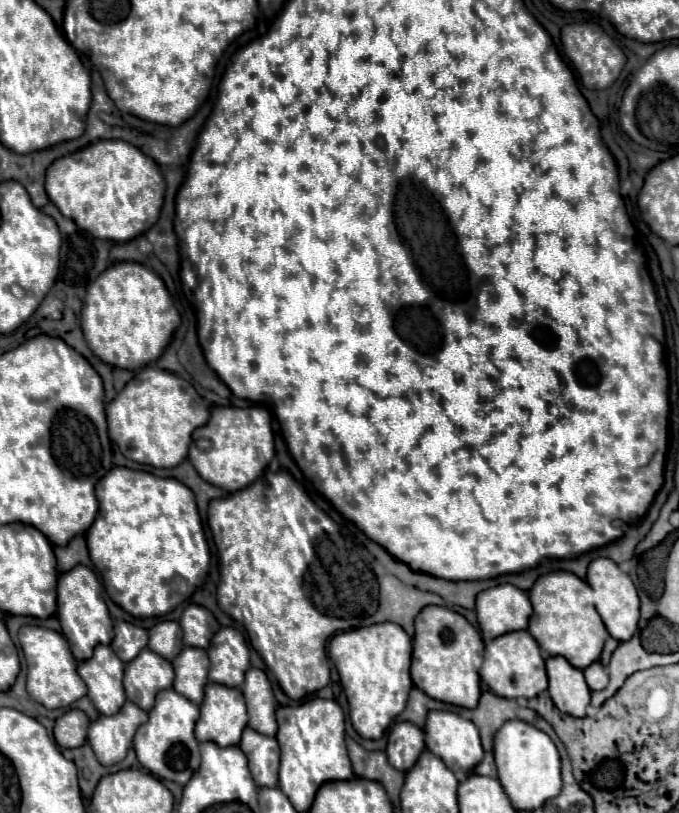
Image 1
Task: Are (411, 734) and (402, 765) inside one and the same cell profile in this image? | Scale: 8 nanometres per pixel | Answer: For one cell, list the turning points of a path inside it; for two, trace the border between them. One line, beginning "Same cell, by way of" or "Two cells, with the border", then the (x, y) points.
Same cell, by way of (418, 748), (404, 766)

